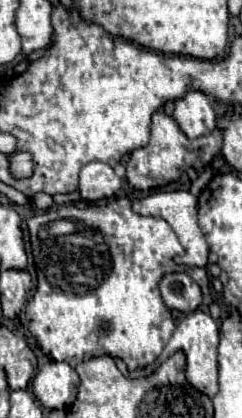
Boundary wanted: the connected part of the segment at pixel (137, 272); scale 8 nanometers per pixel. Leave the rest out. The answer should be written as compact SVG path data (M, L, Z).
M126 197L84 209L72 203L62 205L30 217L28 229L38 275L36 293L26 307L28 331L38 339L44 355L72 367L90 357L110 355L122 359L128 371L146 369L160 357L176 327L170 309L158 295L158 279L166 271L185 271L200 287L210 284L205 268L179 266L172 261L172 257L184 253L174 229L164 219L132 213Z

